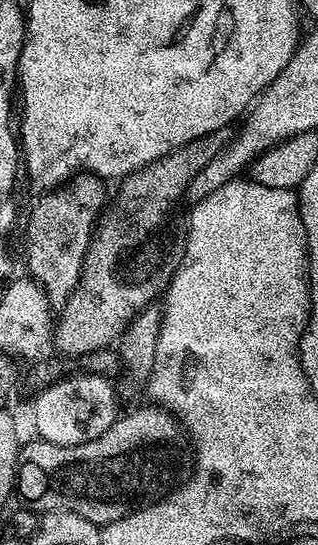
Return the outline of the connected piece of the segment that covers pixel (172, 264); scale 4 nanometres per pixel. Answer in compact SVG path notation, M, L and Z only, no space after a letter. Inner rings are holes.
M220 128L217 132L206 134L202 138L194 138L186 146L176 148L161 160L139 168L136 172L123 177L118 187L126 195L113 206L112 212L105 211L102 223L93 231L92 240L84 255L84 265L80 275L80 287L72 292L67 303L59 311L60 322L54 326L54 344L57 349L69 352L72 356L84 356L87 352L96 352L108 343L119 341L128 323L138 315L147 304L153 303L167 289L172 275L178 267L178 248L168 244L168 236L160 232L164 224L164 215L171 210L184 194L184 187L210 163L210 158L218 154L228 145L230 132L228 128Z

